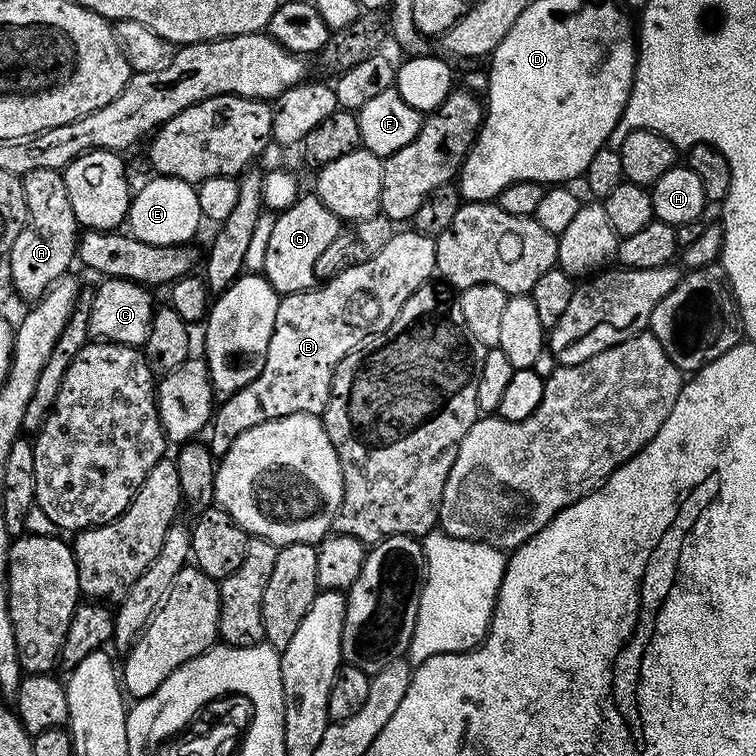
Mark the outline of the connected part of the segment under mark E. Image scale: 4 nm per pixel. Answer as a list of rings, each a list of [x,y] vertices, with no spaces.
[[[157,175],[152,179],[156,180],[135,189],[132,205],[128,207],[127,231],[142,242],[154,246],[187,245],[188,239],[202,225],[196,188],[185,180],[176,180],[172,176]]]

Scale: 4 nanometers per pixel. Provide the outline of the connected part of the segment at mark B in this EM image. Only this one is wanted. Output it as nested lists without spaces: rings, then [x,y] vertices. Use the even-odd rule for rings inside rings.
[[[397,230],[379,254],[359,262],[361,264],[342,269],[325,284],[323,281],[305,292],[281,295],[278,314],[274,314],[274,334],[270,334],[270,346],[266,346],[266,358],[258,378],[242,386],[233,396],[223,397],[218,414],[210,421],[213,457],[224,456],[234,442],[236,432],[228,425],[232,412],[260,412],[263,408],[312,412],[311,402],[300,400],[300,380],[296,376],[316,376],[318,383],[331,385],[338,362],[369,338],[384,332],[390,322],[398,318],[402,306],[406,306],[406,298],[433,279],[436,242],[433,237],[415,230]]]

